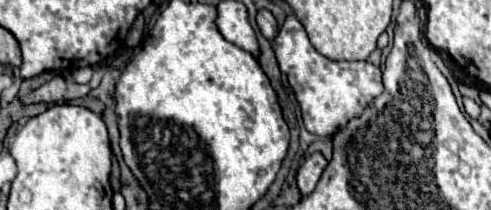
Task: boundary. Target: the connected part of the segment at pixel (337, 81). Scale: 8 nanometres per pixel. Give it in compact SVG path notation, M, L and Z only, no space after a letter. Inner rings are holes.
M296 16L286 18L282 30L272 40L272 50L302 108L304 128L316 136L324 138L336 134L336 130L344 128L352 118L358 118L364 108L384 90L382 72L372 62L332 62L318 54Z

